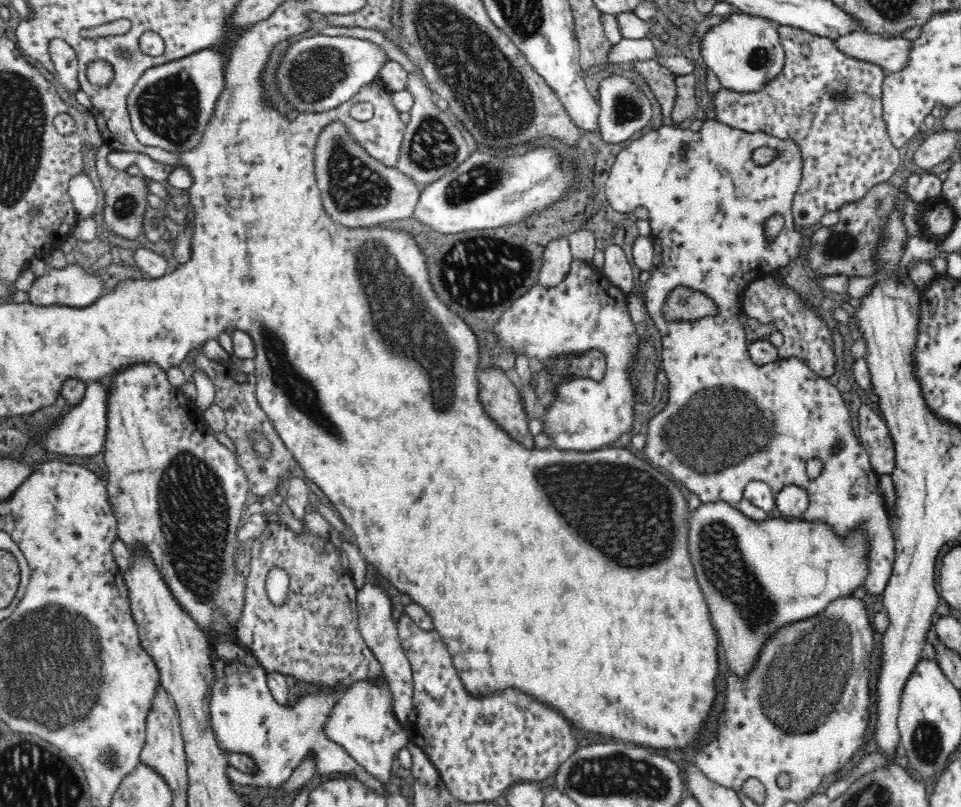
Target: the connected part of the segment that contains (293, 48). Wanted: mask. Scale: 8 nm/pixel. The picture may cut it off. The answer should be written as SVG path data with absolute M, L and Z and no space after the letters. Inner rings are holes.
M318 34L289 46L277 68L277 82L280 93L299 112L332 111L363 86L377 81L386 60L389 60L386 52L370 40Z

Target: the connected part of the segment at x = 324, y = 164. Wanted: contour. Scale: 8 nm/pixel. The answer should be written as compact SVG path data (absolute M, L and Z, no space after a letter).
M336 120L324 126L317 136L314 173L324 209L334 222L351 230L382 226L411 217L423 188L396 167L385 166L372 158L346 131L346 125Z

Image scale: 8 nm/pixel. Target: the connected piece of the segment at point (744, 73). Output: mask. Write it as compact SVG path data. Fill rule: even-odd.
M736 11L724 17L720 24L712 26L702 36L699 52L708 68L716 73L722 87L736 93L756 92L763 89L763 86L782 70L785 63L785 52L777 31L778 25L780 24L767 18Z

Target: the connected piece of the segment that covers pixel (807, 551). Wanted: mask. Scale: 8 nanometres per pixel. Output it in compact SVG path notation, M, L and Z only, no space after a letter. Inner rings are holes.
M716 501L701 503L698 508L690 514L690 530L688 530L688 532L690 532L690 542L688 542L690 558L692 558L692 562L694 562L694 566L696 566L696 578L698 578L698 582L700 582L702 592L704 592L704 598L706 598L706 602L708 602L713 627L715 630L718 630L720 643L726 653L726 662L730 670L735 676L741 678L743 682L748 678L748 674L752 672L754 664L758 662L762 644L766 642L768 636L772 636L772 634L774 634L780 626L784 626L784 624L810 618L822 612L833 600L849 596L854 590L863 585L866 575L868 574L867 556L869 555L869 538L867 538L867 532L863 532L861 528L854 528L854 530L848 532L846 536L837 536L825 522L820 522L819 520L808 522L802 519L788 520L775 516L766 521L758 522L745 517L737 507L733 507L728 504L728 502ZM718 582L722 582L722 590L716 588Z

